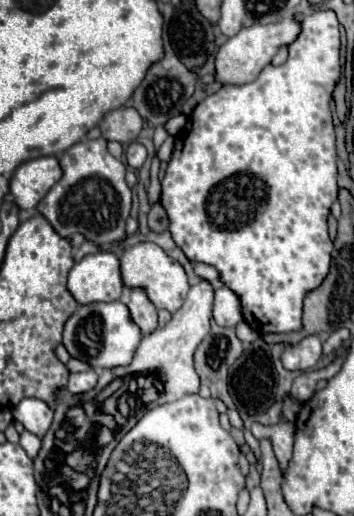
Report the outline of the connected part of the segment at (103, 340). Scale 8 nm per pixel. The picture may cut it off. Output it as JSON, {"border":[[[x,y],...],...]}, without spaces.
{"border":[[[116,300],[116,302],[92,302],[78,306],[76,312],[64,324],[62,344],[66,346],[70,356],[88,362],[92,368],[96,366],[114,368],[114,366],[126,366],[132,360],[140,340],[142,332],[132,322],[128,306]]]}

